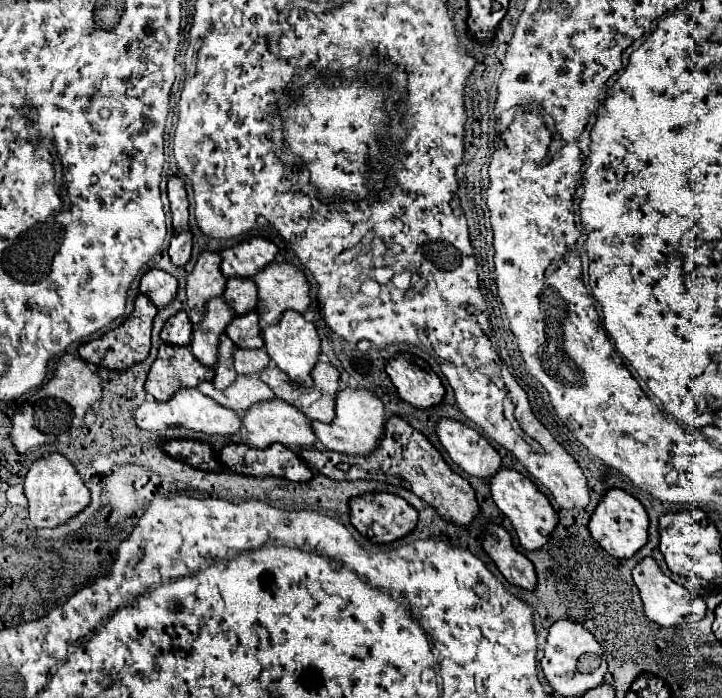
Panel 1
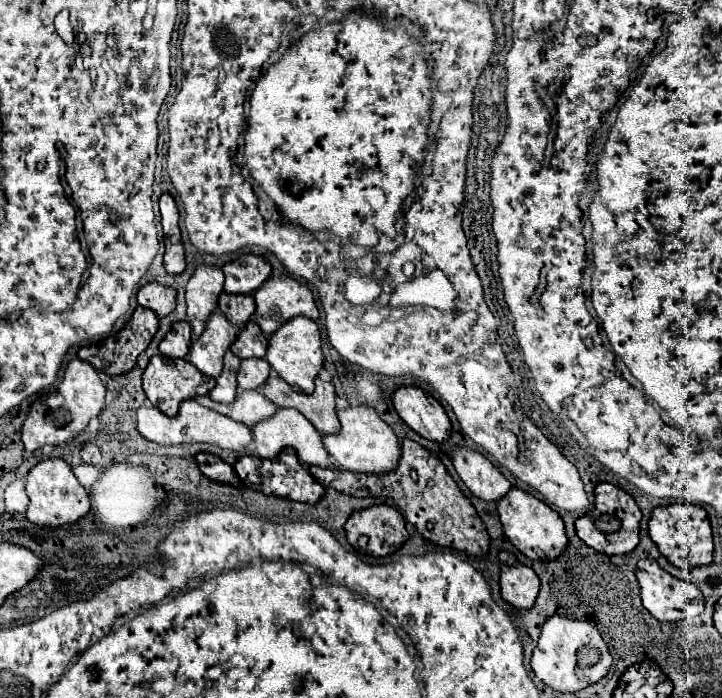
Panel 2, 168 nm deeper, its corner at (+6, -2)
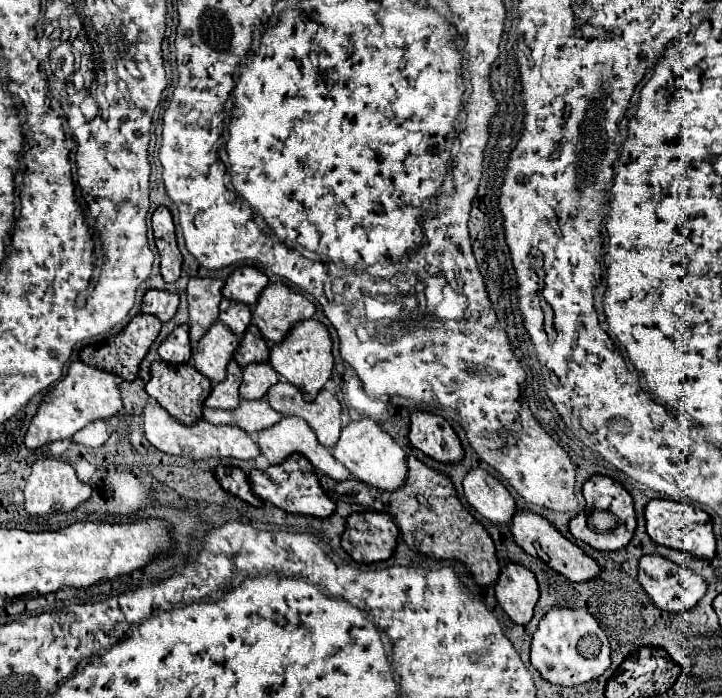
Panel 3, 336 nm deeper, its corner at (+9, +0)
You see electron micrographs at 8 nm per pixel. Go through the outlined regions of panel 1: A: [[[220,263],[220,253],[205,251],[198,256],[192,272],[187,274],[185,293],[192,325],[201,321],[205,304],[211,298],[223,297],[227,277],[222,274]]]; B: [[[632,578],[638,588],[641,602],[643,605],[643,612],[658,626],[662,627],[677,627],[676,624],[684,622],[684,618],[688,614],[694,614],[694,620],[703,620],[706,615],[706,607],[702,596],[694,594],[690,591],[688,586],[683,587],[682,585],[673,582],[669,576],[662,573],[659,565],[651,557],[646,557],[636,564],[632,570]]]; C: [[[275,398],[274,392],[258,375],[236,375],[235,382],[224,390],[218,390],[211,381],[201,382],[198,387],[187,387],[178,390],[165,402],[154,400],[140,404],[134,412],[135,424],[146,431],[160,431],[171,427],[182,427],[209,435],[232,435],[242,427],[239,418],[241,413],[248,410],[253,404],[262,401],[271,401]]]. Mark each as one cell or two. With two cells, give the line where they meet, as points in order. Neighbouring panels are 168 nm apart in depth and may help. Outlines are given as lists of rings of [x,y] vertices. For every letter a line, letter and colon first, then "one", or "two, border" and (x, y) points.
A: one
B: one
C: two, border (196, 388), (218, 402), (239, 414)

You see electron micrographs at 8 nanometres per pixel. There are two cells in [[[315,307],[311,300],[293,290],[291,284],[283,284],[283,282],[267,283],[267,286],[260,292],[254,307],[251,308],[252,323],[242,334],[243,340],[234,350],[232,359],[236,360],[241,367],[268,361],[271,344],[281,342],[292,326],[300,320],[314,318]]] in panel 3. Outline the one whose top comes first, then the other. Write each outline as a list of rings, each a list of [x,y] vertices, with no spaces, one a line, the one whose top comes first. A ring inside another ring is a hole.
[[[283,282],[267,283],[267,286],[260,292],[254,307],[251,308],[252,323],[259,328],[263,338],[269,344],[276,344],[285,338],[289,330],[297,322],[314,318],[313,316],[316,312],[315,307],[311,300],[308,300],[303,294],[293,290],[291,284],[283,284]]]
[[[250,323],[242,335],[243,340],[234,350],[232,359],[236,360],[241,367],[268,361],[271,344],[263,338],[259,328]]]

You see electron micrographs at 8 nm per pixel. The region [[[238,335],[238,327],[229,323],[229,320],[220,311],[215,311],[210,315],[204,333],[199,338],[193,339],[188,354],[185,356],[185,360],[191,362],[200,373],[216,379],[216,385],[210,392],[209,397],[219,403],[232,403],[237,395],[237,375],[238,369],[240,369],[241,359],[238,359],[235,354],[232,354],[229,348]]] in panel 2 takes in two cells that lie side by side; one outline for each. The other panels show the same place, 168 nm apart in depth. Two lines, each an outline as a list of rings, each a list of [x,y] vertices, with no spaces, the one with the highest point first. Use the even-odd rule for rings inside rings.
[[[215,311],[210,315],[204,333],[193,339],[185,360],[205,376],[217,379],[222,373],[223,358],[238,335],[238,327],[229,323],[220,311]]]
[[[228,349],[223,358],[223,369],[216,379],[216,385],[209,397],[219,403],[232,403],[237,395],[237,375],[240,369],[241,359]]]

